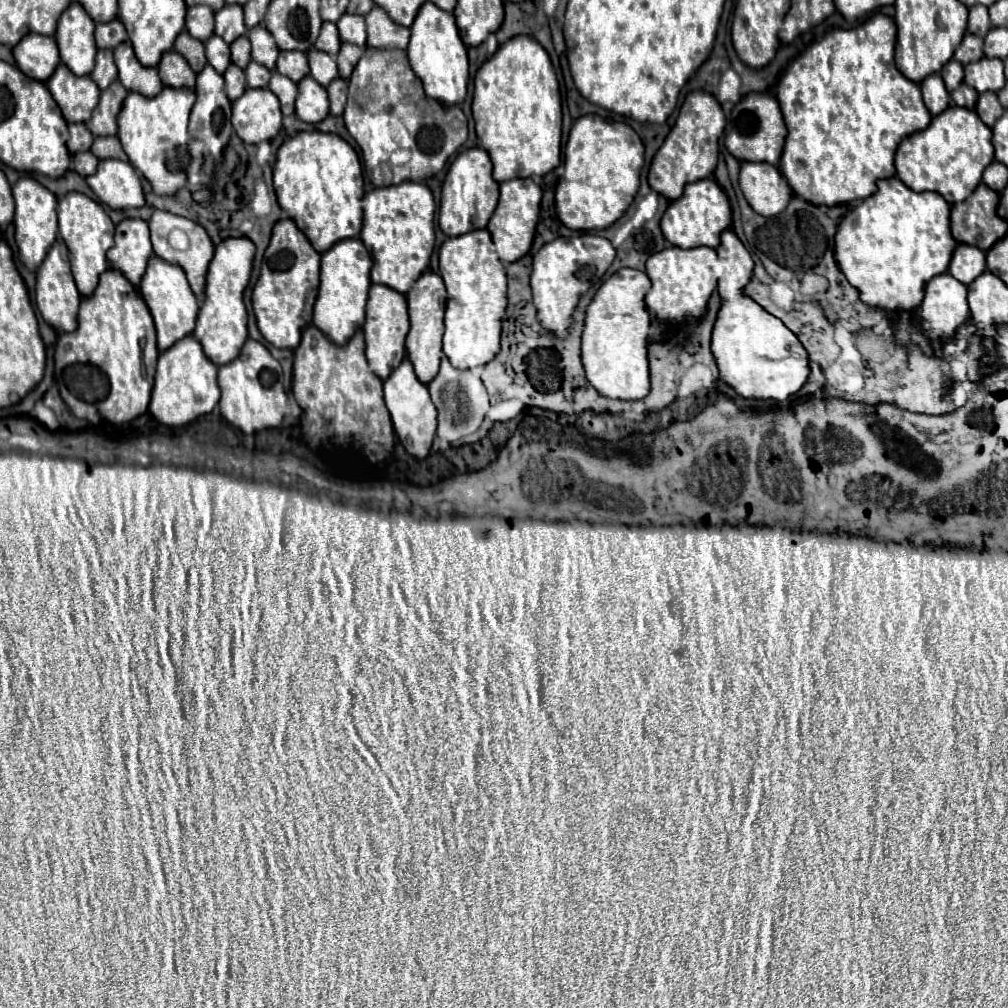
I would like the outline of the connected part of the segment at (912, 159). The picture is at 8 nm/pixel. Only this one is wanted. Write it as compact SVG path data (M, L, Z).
M950 106L934 116L930 126L906 136L896 150L898 178L914 192L932 190L954 204L968 198L982 180L984 168L994 160L990 128L974 110Z

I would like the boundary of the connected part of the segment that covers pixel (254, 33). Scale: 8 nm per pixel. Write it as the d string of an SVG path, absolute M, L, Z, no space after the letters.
M258 24L248 30L248 40L252 42L252 60L274 70L280 50L278 50L274 38L270 36L270 32L262 24Z

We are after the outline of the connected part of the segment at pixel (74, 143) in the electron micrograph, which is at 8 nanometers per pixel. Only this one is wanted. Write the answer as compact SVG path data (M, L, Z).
M76 122L76 124L70 124L68 126L70 130L70 138L68 138L68 148L70 152L86 152L90 148L90 144L94 142L94 136L92 132L86 128L86 124L82 122Z

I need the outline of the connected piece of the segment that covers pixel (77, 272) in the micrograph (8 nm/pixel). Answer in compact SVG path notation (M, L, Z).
M68 192L64 198L58 200L58 226L60 236L68 246L70 252L70 266L82 296L90 296L98 286L98 276L108 268L106 252L114 246L114 222L106 214L106 210L80 192Z

